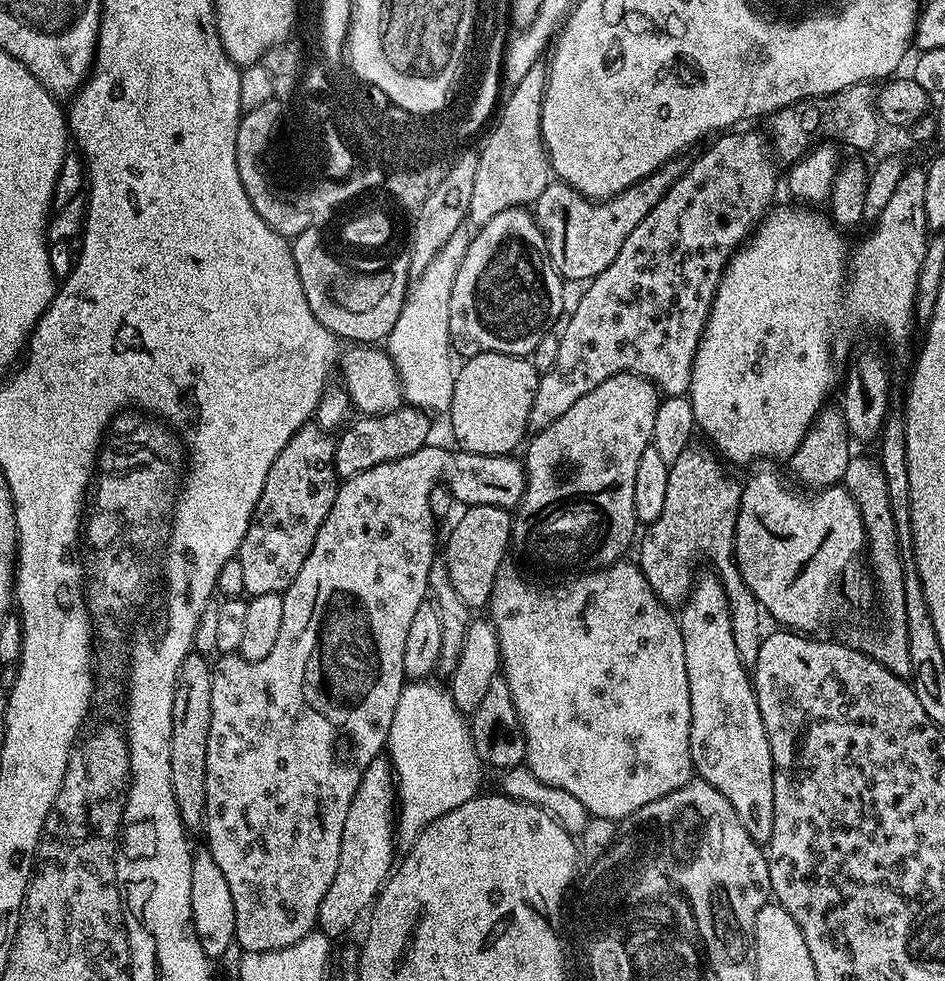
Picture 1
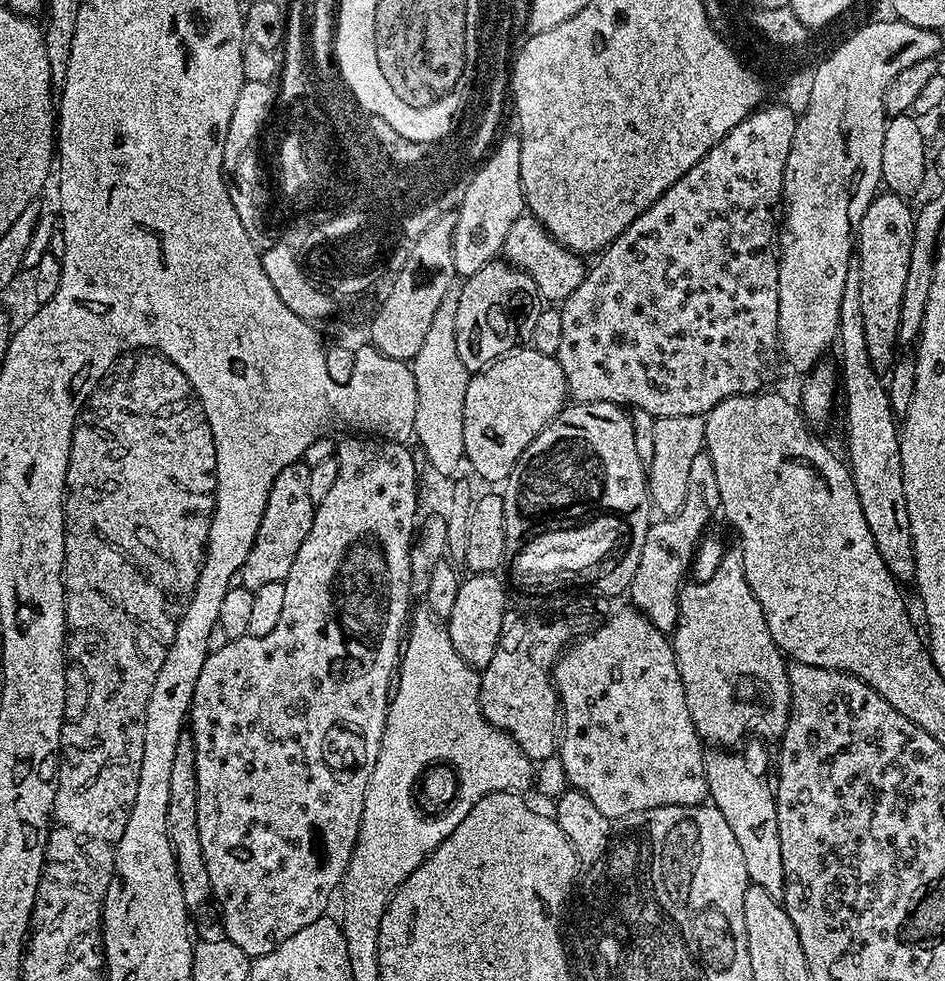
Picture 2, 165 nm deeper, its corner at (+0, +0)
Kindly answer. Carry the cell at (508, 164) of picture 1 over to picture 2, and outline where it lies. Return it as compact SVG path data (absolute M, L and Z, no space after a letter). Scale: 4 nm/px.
M514 134L502 138L469 177L467 190L456 210L454 264L457 275L462 278L473 276L503 251L510 226L526 210L524 188L521 186L520 140Z

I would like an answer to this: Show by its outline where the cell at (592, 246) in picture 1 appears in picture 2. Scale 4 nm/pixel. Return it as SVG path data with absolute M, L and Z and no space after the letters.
M523 214L510 226L502 252L507 263L515 264L517 268L530 274L530 278L534 278L541 297L545 301L562 302L567 296L574 294L574 290L578 290L578 286L582 286L584 281L585 257L581 253L572 252L563 244L559 244L544 229L544 223L531 214Z

